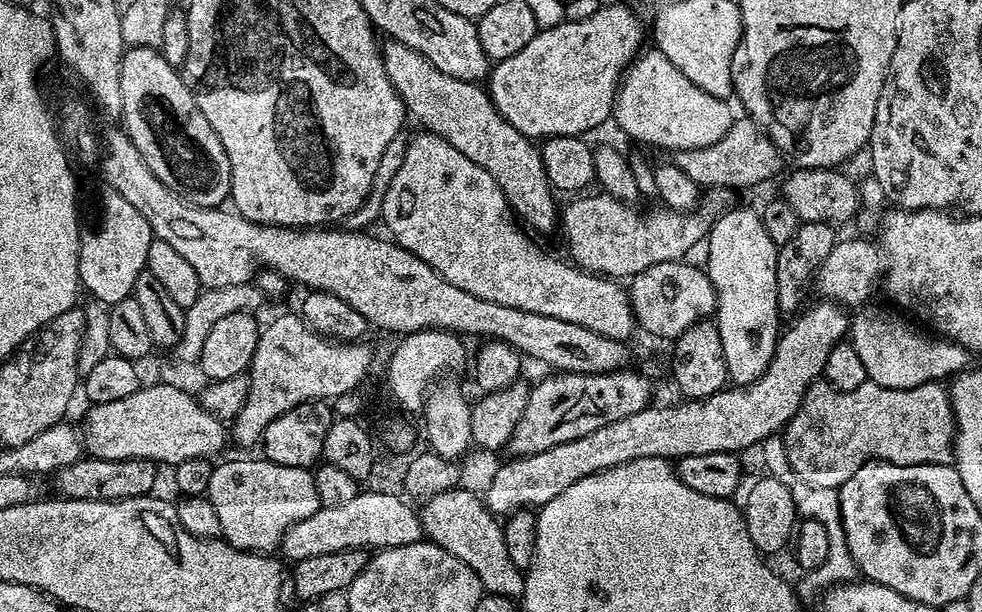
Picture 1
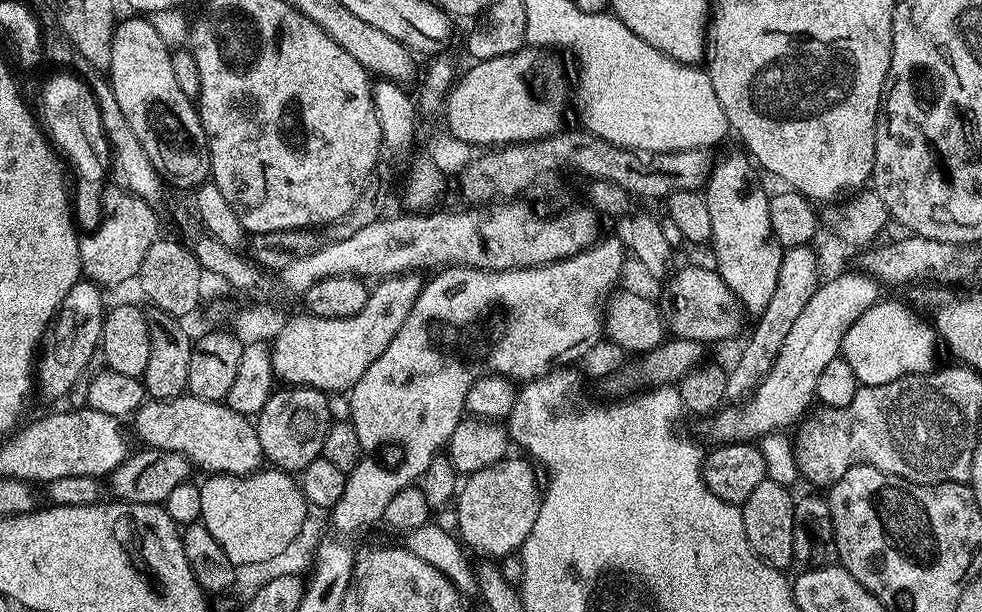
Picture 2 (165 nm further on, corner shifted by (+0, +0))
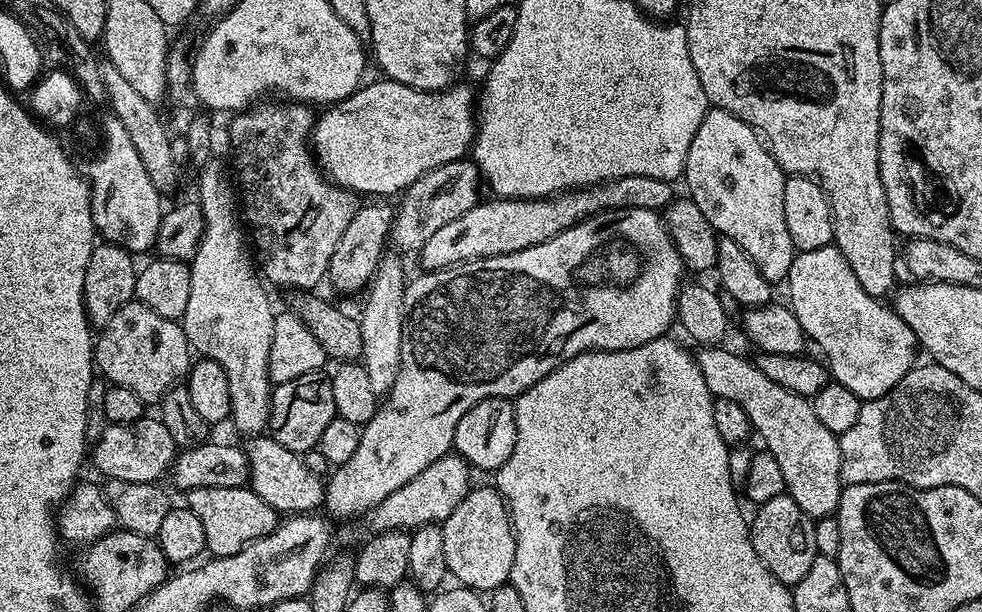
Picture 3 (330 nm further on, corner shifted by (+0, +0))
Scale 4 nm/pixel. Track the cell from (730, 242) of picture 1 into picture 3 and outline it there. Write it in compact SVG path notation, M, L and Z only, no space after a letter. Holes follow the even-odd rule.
M709 107L702 126L698 126L698 134L694 134L694 142L690 142L690 154L686 154L682 180L683 183L688 183L687 195L696 203L698 210L706 214L710 226L720 236L728 236L738 242L742 250L746 250L754 266L758 266L762 278L766 278L773 286L779 285L779 280L780 283L787 281L788 271L797 254L790 238L790 230L786 230L786 210L782 210L785 179L786 174L778 166L755 128L726 110Z

